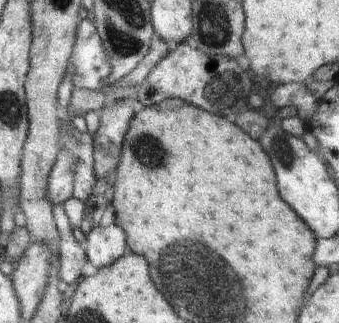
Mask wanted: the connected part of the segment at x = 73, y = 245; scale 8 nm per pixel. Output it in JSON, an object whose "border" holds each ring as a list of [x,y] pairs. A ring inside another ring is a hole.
{"border":[[[65,205],[55,206],[54,213],[62,234],[62,280],[73,284],[79,278],[83,278],[83,268],[88,261],[86,249],[73,234],[74,226]]]}

